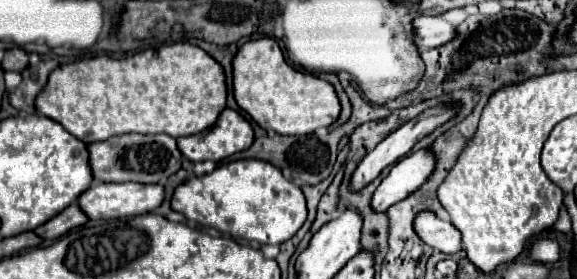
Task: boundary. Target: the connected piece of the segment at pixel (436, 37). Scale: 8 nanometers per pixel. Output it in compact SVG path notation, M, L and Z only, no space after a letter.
M418 16L412 20L412 32L416 48L436 48L456 34L456 26L438 16Z

